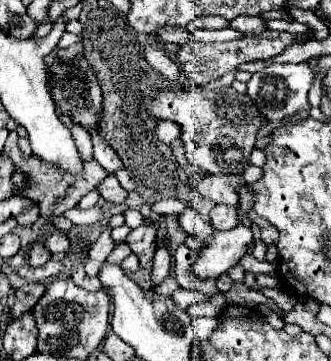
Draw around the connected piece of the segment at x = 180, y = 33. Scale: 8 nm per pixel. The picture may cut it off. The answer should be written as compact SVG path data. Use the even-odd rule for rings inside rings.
M161 28L159 30L161 42L173 42L173 44L187 44L191 42L191 32L185 28Z

